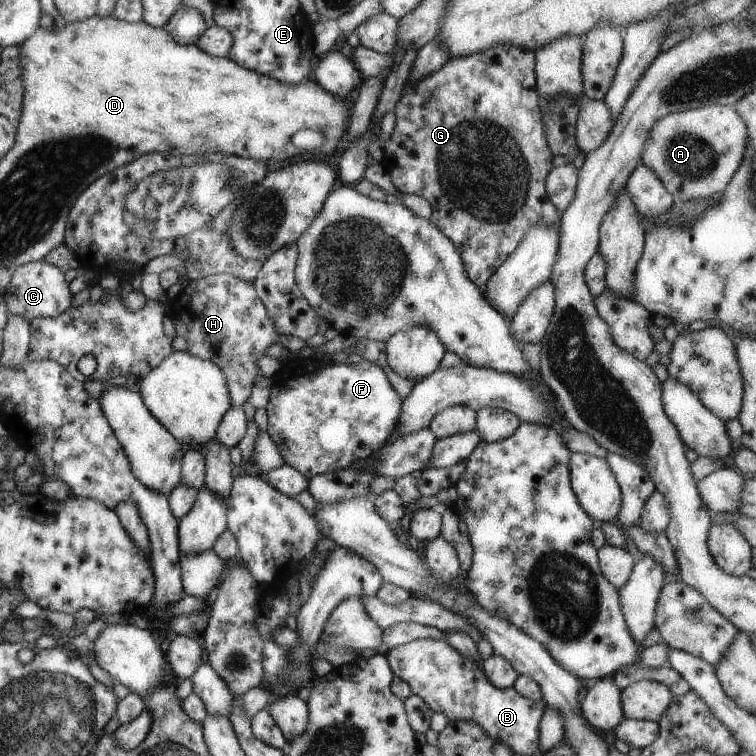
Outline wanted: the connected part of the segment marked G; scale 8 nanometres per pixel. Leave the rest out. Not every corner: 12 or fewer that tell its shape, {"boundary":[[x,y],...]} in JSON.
{"boundary":[[534,56],[407,80],[379,163],[485,285],[546,197]]}

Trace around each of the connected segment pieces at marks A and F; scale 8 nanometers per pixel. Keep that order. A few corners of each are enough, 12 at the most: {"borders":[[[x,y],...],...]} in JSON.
{"borders":[[[732,106],[673,112],[640,162],[672,206],[711,198],[743,160]],[[287,361],[266,432],[305,480],[371,456],[400,396],[370,361]]]}

